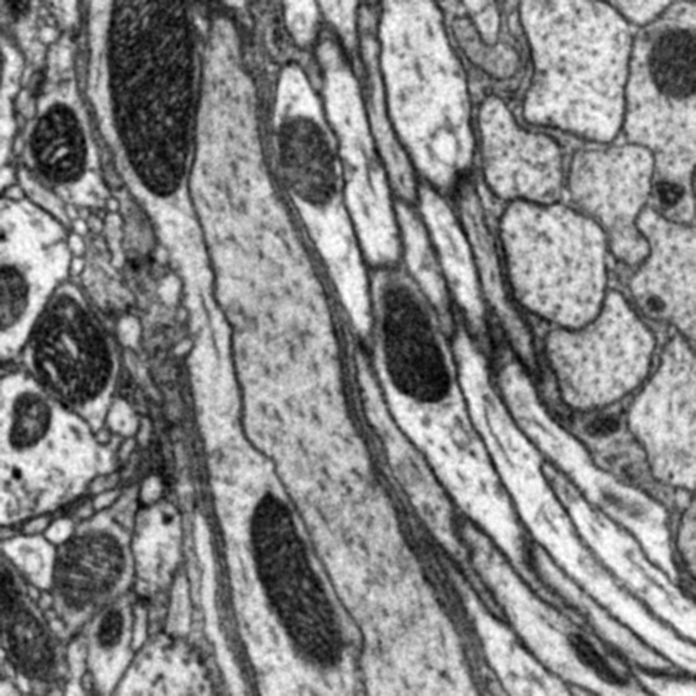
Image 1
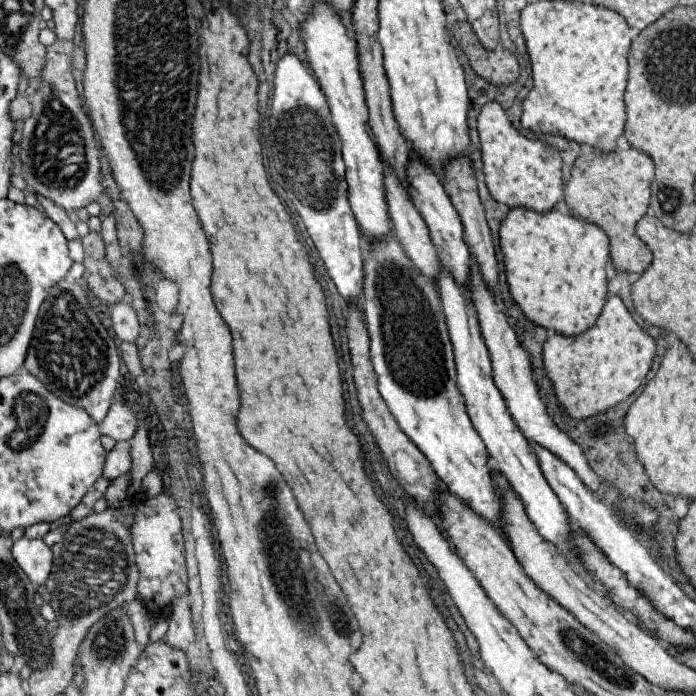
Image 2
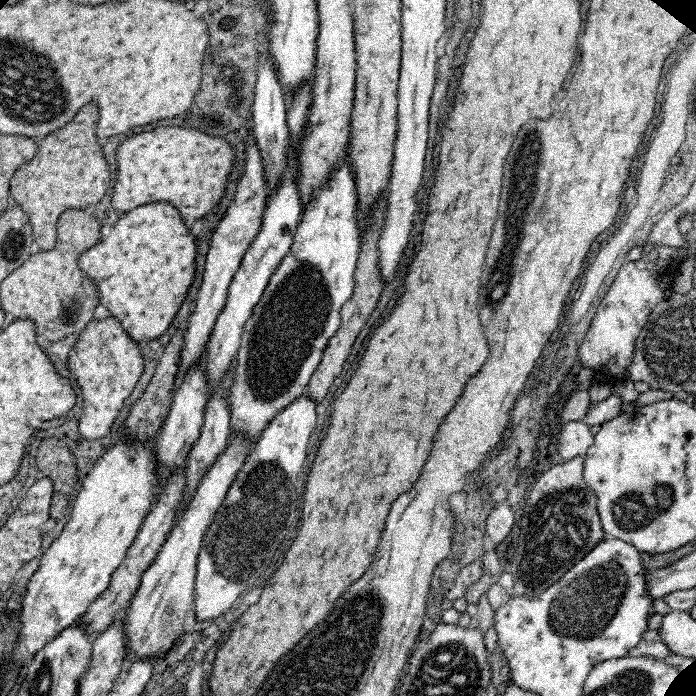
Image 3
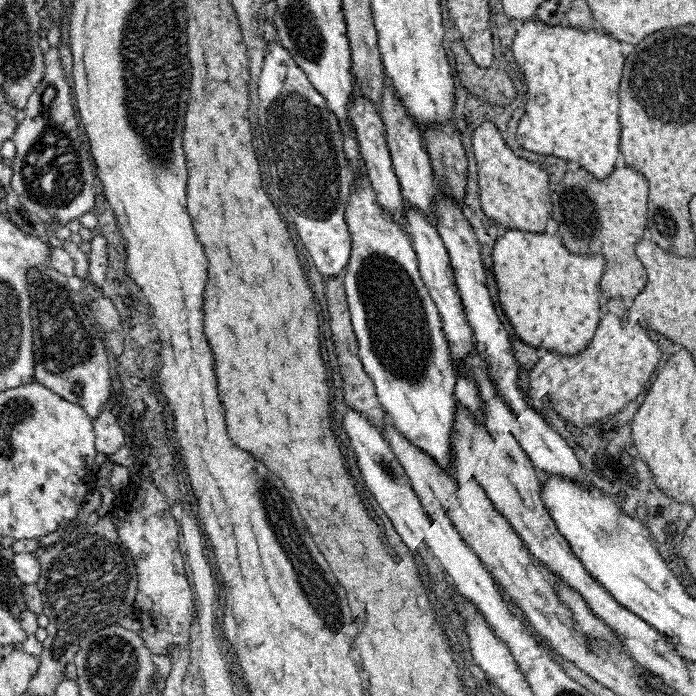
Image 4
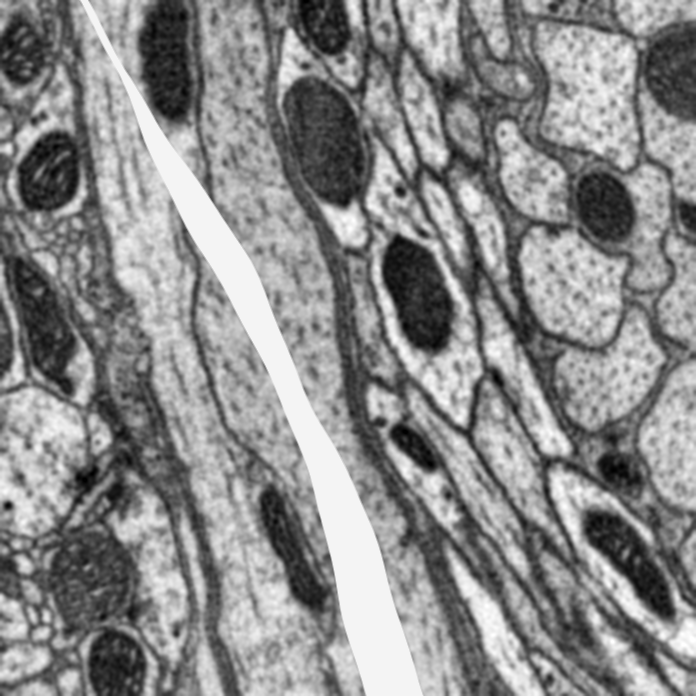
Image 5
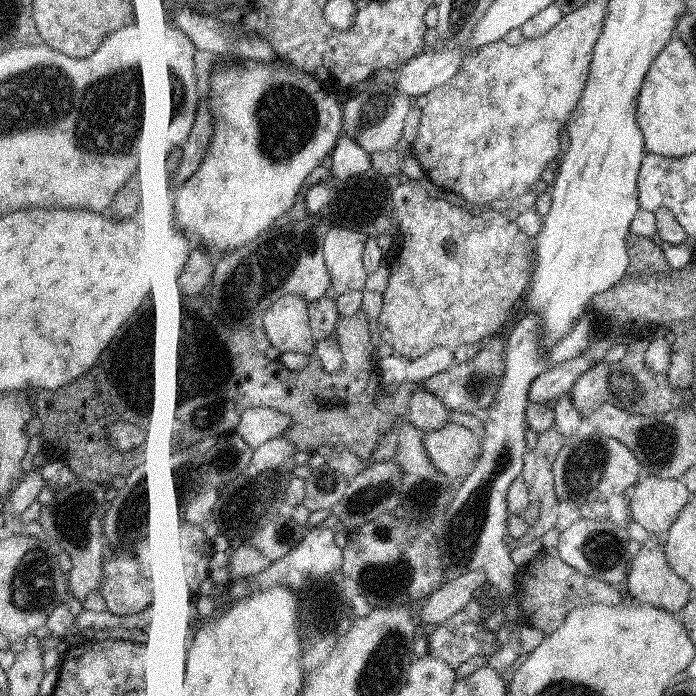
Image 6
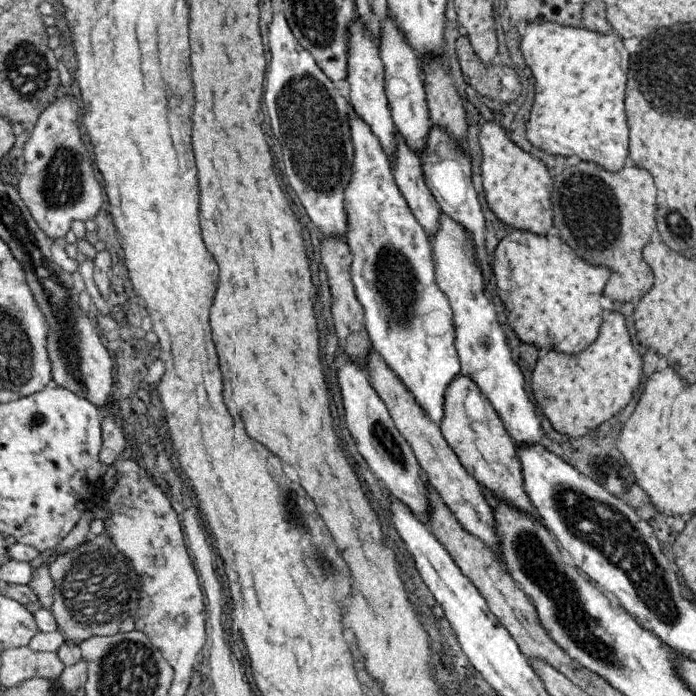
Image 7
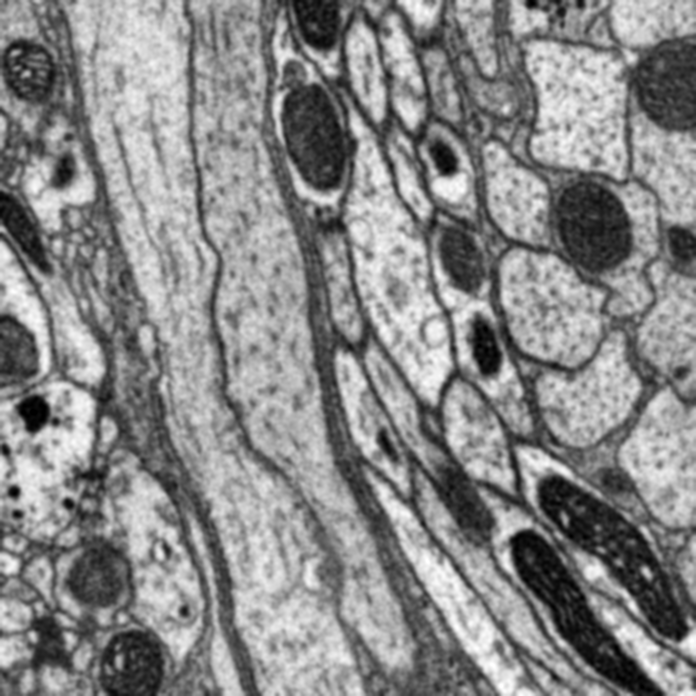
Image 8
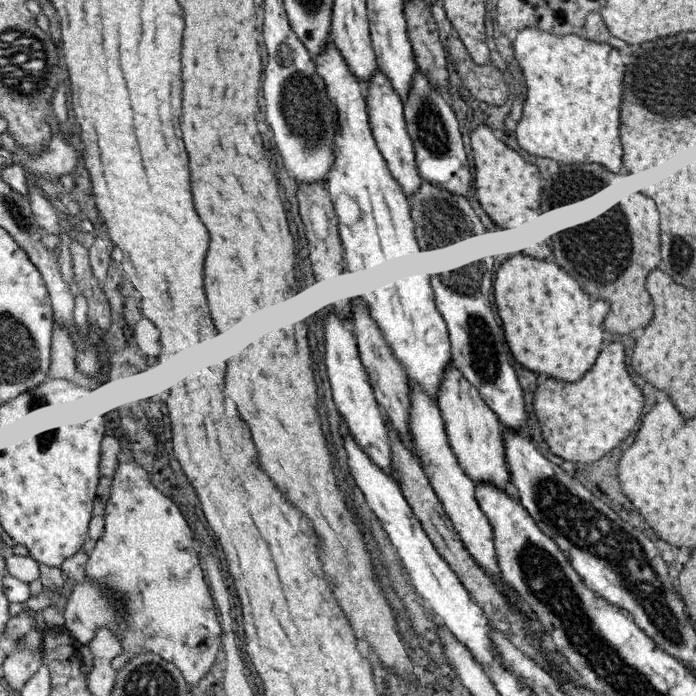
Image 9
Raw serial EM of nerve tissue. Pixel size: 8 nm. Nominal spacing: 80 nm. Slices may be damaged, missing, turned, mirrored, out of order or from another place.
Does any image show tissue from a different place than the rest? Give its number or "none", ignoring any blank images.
6

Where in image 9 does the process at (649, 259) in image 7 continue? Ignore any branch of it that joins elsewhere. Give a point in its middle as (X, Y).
(672, 355)

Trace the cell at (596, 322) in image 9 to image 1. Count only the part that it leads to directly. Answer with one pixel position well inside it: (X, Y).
(554, 258)

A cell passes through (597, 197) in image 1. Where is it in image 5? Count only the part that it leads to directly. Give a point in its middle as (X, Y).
(624, 213)

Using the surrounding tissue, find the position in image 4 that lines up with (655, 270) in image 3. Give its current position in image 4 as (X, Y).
(159, 613)

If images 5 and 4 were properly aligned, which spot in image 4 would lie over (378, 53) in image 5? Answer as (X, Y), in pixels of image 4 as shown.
(360, 64)

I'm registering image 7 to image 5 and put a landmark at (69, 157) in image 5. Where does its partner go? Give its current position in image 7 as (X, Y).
(79, 162)

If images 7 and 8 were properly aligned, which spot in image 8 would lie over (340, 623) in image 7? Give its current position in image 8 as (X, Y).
(341, 632)

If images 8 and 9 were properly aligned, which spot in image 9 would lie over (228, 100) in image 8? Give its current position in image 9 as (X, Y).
(217, 81)

